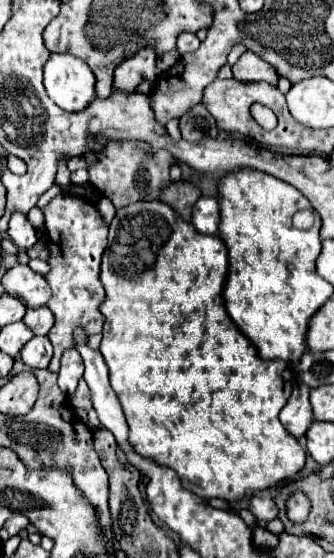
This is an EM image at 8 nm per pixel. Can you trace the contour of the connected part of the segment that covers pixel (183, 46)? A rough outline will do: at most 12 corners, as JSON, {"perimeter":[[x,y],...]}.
{"perimeter":[[183,33],[177,39],[181,55],[199,49],[199,39],[193,33]]}

